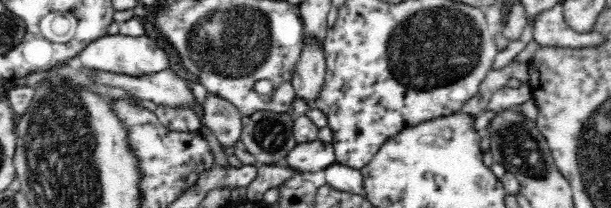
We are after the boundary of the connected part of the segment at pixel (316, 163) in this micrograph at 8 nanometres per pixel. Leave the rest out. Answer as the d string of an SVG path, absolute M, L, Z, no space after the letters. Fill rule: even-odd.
M316 140L297 143L296 147L286 154L283 164L303 174L326 170L329 165L336 162L333 145L330 142Z

